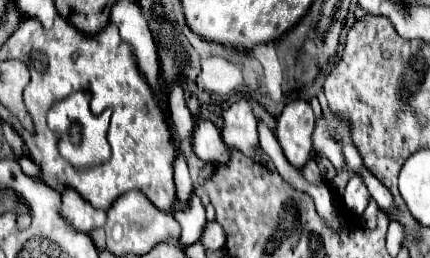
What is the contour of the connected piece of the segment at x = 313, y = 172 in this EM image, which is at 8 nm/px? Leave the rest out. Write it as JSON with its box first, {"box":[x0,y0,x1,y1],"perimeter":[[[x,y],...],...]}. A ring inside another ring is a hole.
{"box":[301,156,321,182],"perimeter":[[[311,156],[311,160],[307,162],[307,166],[301,168],[301,174],[303,174],[303,178],[305,178],[307,182],[319,182],[319,180],[321,180],[321,168],[317,166],[317,162],[315,162],[313,156]]]}

